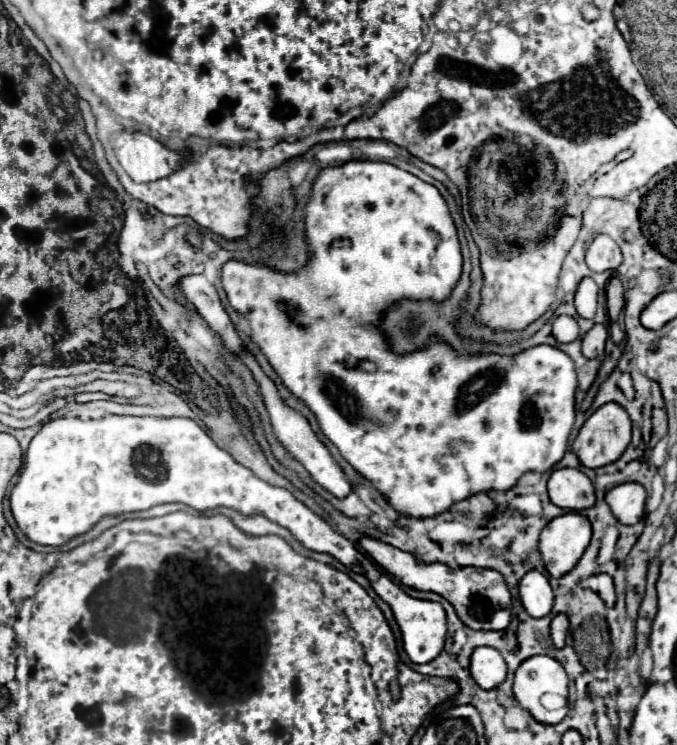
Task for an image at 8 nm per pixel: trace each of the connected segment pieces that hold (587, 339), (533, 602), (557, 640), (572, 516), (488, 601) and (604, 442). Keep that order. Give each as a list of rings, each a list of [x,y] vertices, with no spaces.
[[[593,325],[583,337],[583,355],[589,359],[601,357],[603,349],[605,349],[605,341],[607,341],[607,327]]]
[[[529,571],[519,581],[519,597],[531,617],[545,617],[553,609],[553,589],[549,579],[539,571]]]
[[[555,615],[555,619],[551,621],[551,637],[557,649],[561,649],[565,645],[565,637],[569,631],[569,619],[567,615]]]
[[[565,513],[555,517],[539,539],[539,551],[545,569],[551,577],[563,577],[569,573],[591,541],[591,523],[579,513]]]
[[[361,537],[359,545],[383,567],[387,569],[399,583],[419,589],[419,591],[433,591],[445,597],[457,617],[471,629],[507,629],[511,621],[511,593],[507,583],[503,581],[501,573],[493,569],[473,569],[473,567],[455,567],[451,569],[445,563],[423,563],[413,553],[401,551],[393,545],[387,545],[373,537]]]
[[[605,403],[583,423],[583,427],[571,447],[583,467],[597,469],[597,467],[617,461],[621,457],[621,453],[625,451],[625,447],[629,445],[629,441],[631,441],[631,419],[629,419],[627,411],[617,403]]]

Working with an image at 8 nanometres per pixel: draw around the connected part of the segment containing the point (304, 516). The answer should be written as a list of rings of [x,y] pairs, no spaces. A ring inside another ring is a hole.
[[[111,415],[99,421],[81,421],[79,417],[61,417],[53,419],[41,427],[41,431],[33,437],[23,467],[19,471],[19,483],[11,491],[11,513],[19,525],[19,529],[35,543],[41,545],[65,545],[73,537],[87,533],[101,517],[105,515],[121,515],[131,511],[145,511],[149,507],[161,503],[185,503],[197,511],[215,509],[215,507],[231,507],[241,511],[243,515],[263,513],[273,523],[289,529],[293,537],[311,551],[329,553],[339,559],[345,567],[355,573],[365,575],[371,581],[373,591],[391,607],[395,621],[403,635],[403,649],[413,663],[429,663],[433,661],[445,643],[447,633],[447,617],[439,603],[413,599],[403,593],[387,575],[383,575],[363,553],[359,553],[343,535],[335,533],[327,521],[323,521],[317,513],[313,513],[305,503],[295,499],[287,489],[273,487],[253,475],[247,467],[237,463],[227,451],[219,449],[213,439],[191,419],[181,417],[121,417]]]

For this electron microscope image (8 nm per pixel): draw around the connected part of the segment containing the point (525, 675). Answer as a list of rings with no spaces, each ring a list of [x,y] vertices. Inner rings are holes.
[[[549,655],[529,657],[515,671],[515,681],[513,681],[515,701],[523,709],[527,709],[539,723],[553,725],[553,723],[559,723],[567,715],[567,709],[569,709],[567,707],[568,691],[569,679],[567,679],[567,673],[565,673],[563,665]],[[549,709],[553,711],[549,711]]]

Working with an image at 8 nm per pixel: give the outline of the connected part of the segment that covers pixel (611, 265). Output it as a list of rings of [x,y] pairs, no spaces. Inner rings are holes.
[[[597,235],[587,249],[587,265],[591,271],[617,269],[621,265],[621,249],[609,235]]]

